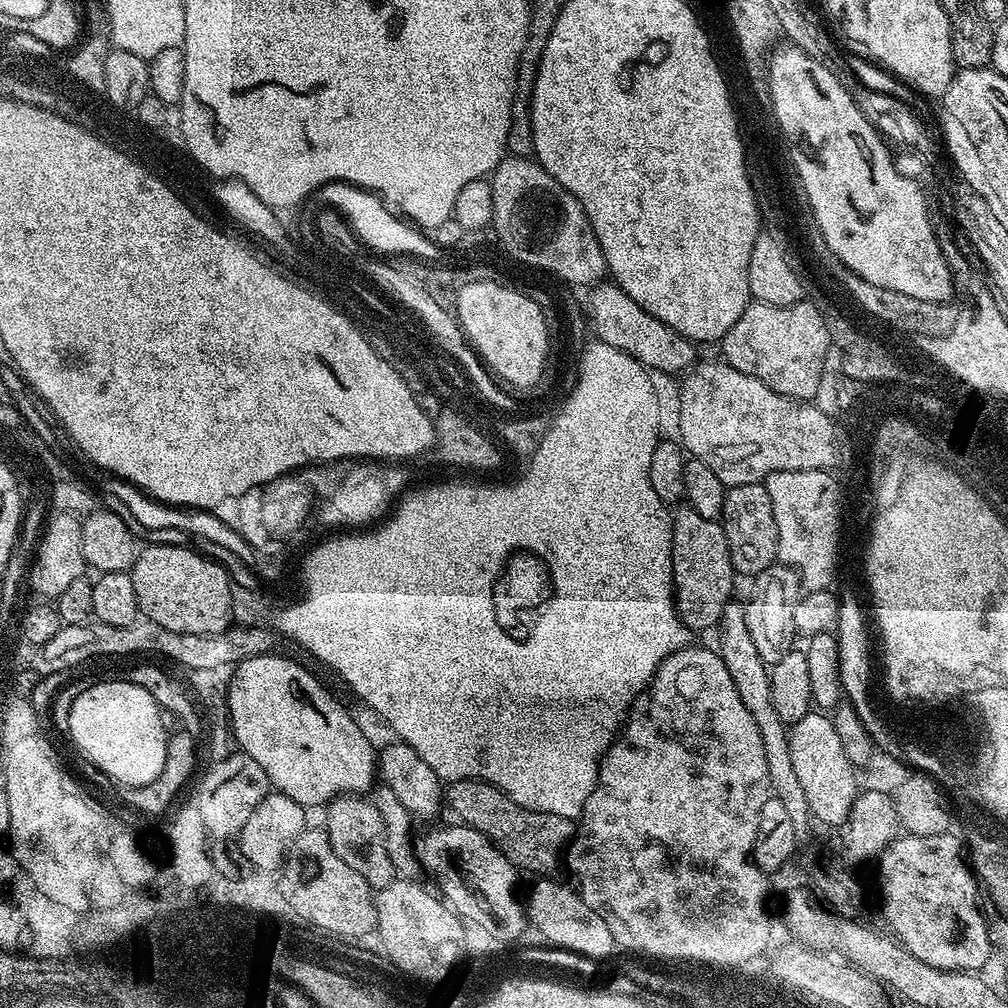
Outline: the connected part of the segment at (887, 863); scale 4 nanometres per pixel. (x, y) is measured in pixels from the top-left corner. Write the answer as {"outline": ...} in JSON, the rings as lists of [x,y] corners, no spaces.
{"outline":[[[953,834],[943,836],[897,835],[878,855],[880,862],[880,912],[888,923],[887,931],[903,944],[914,958],[943,972],[976,972],[989,963],[989,921],[976,905],[977,881],[966,877],[969,865],[960,857],[960,840]]]}

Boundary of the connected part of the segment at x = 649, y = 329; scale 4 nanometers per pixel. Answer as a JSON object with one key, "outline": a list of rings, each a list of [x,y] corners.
{"outline":[[[604,282],[591,289],[592,297],[586,304],[586,320],[596,331],[595,339],[601,344],[614,346],[614,350],[622,350],[630,354],[639,364],[656,372],[680,372],[684,374],[697,363],[697,345],[684,336],[678,336],[670,326],[658,322],[654,314],[646,314],[630,294],[626,294],[614,282]]]}

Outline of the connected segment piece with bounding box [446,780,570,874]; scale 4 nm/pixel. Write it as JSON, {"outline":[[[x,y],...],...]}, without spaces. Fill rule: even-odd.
{"outline":[[[454,780],[446,788],[446,808],[459,823],[478,830],[517,869],[548,874],[560,856],[560,847],[570,840],[570,824],[561,816],[518,806],[501,788],[485,780]]]}

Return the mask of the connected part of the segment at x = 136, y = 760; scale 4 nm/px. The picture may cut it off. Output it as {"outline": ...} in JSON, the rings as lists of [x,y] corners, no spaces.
{"outline":[[[104,678],[100,684],[89,683],[70,710],[70,722],[67,735],[76,743],[76,748],[96,768],[101,768],[120,786],[142,787],[152,783],[162,774],[166,762],[169,737],[164,732],[162,709],[150,693],[140,685],[119,678]]]}

